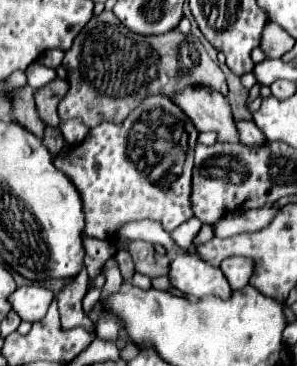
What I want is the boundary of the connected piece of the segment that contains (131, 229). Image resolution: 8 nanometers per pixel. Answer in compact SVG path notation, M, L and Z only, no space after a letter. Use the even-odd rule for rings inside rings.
M132 221L132 223L126 223L120 231L118 231L120 237L126 237L126 239L144 239L148 243L160 243L164 245L167 250L167 255L173 256L176 254L188 254L189 250L183 250L179 248L172 239L170 233L166 233L160 223L156 221Z

